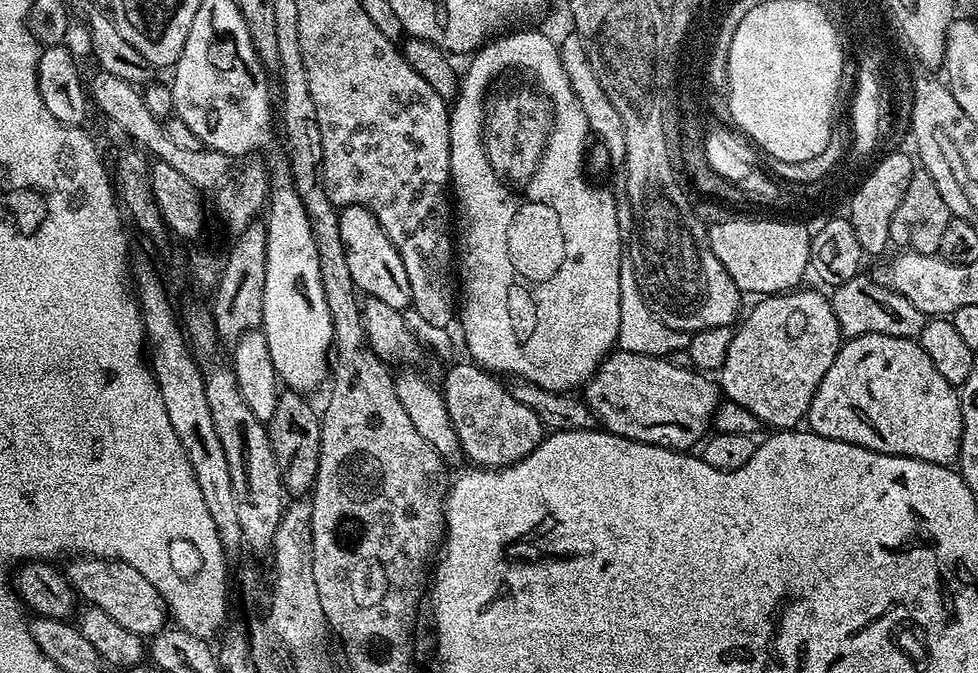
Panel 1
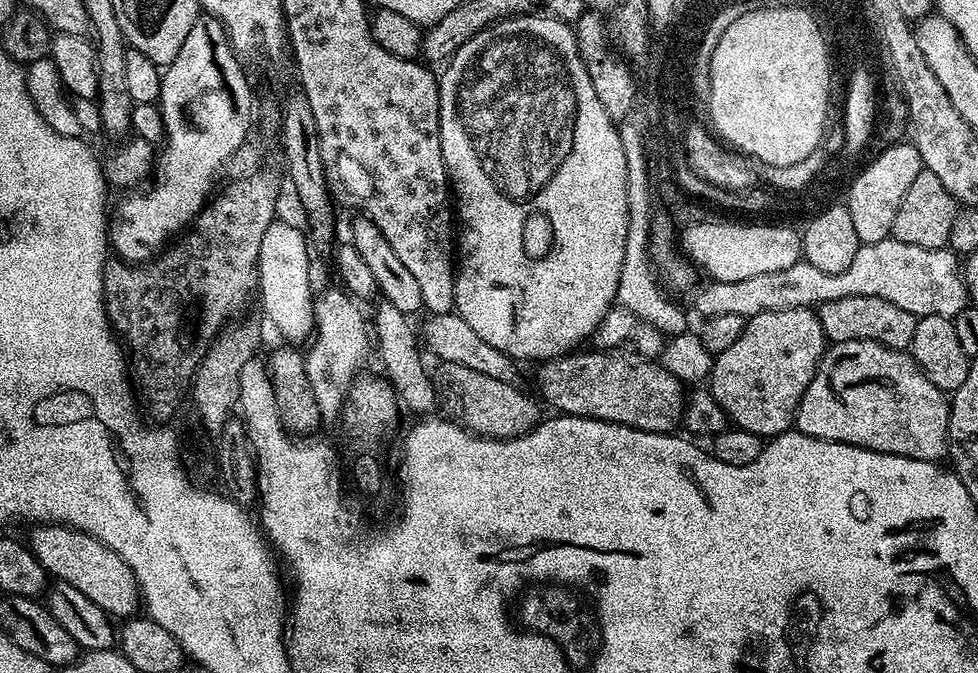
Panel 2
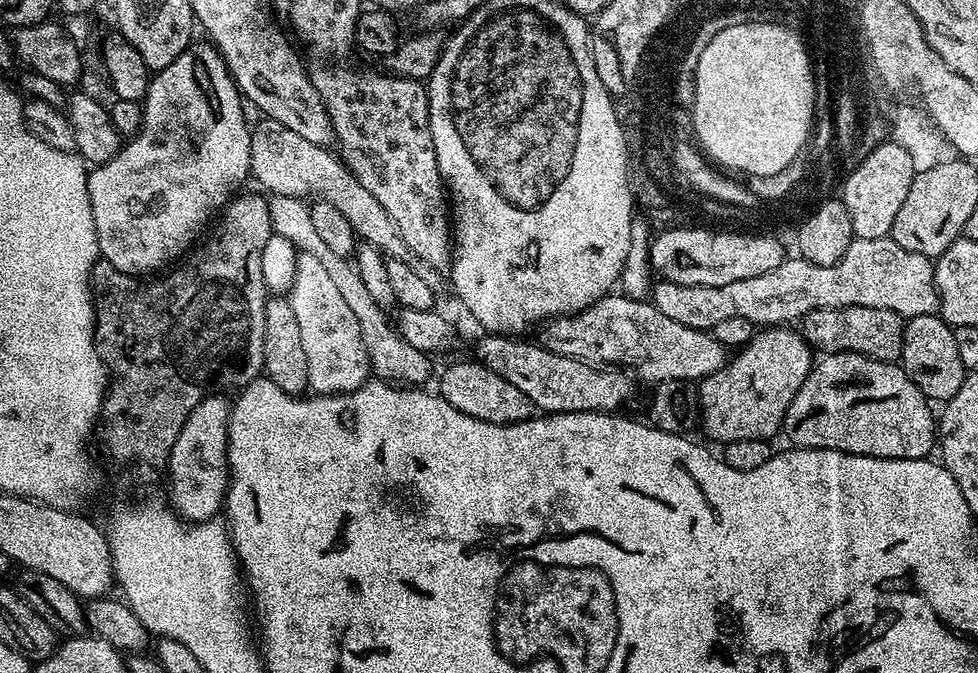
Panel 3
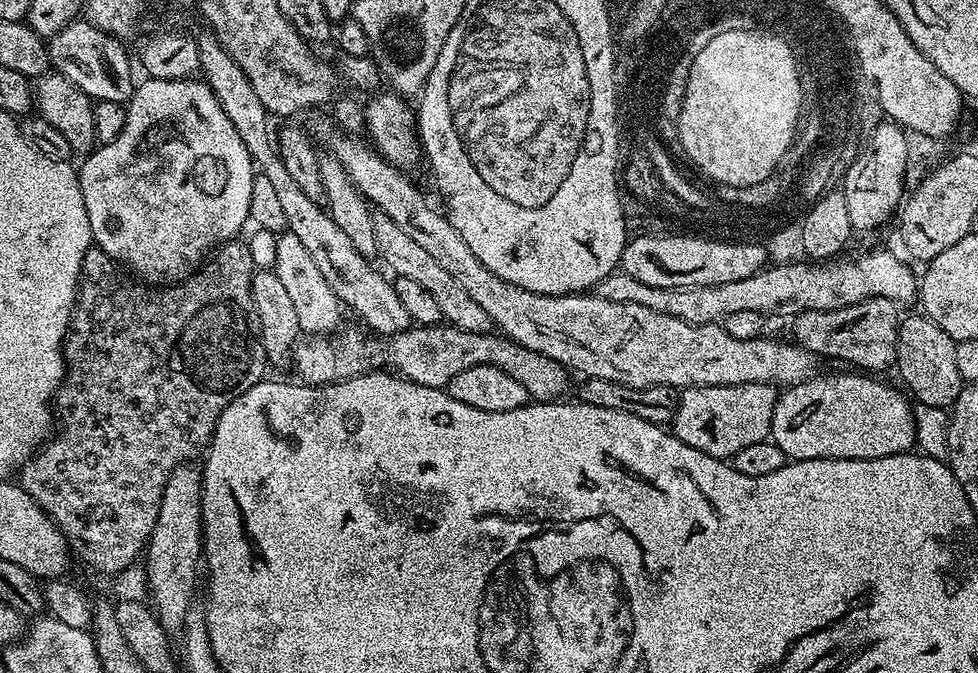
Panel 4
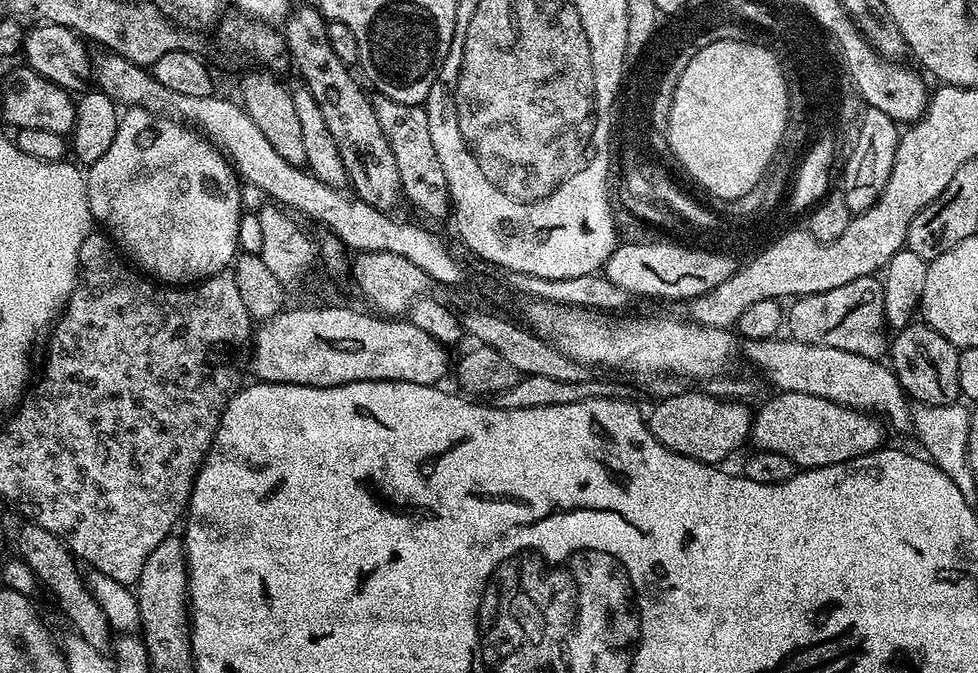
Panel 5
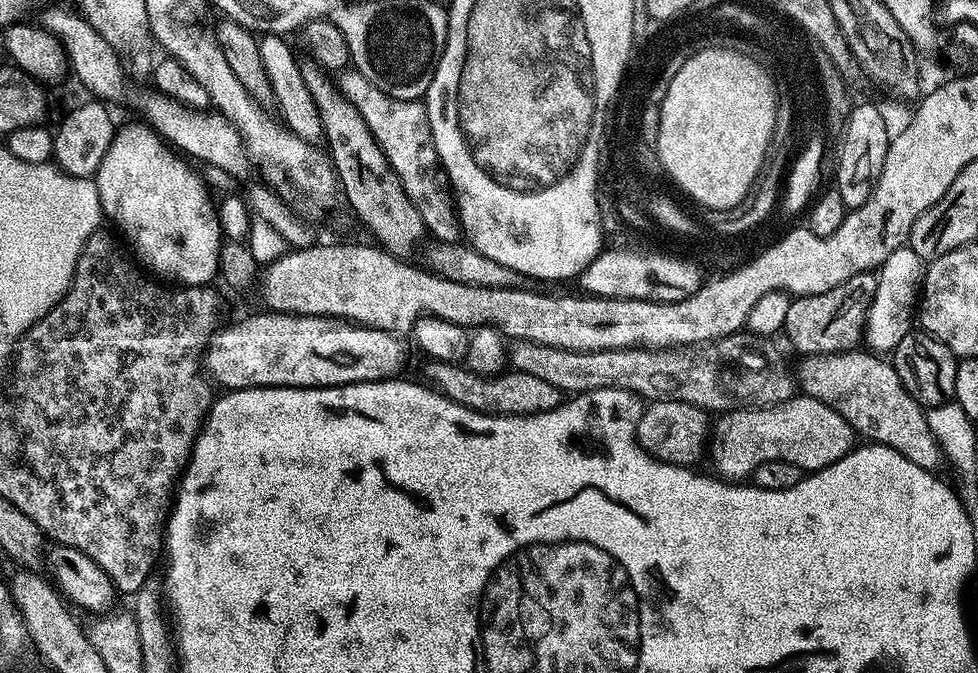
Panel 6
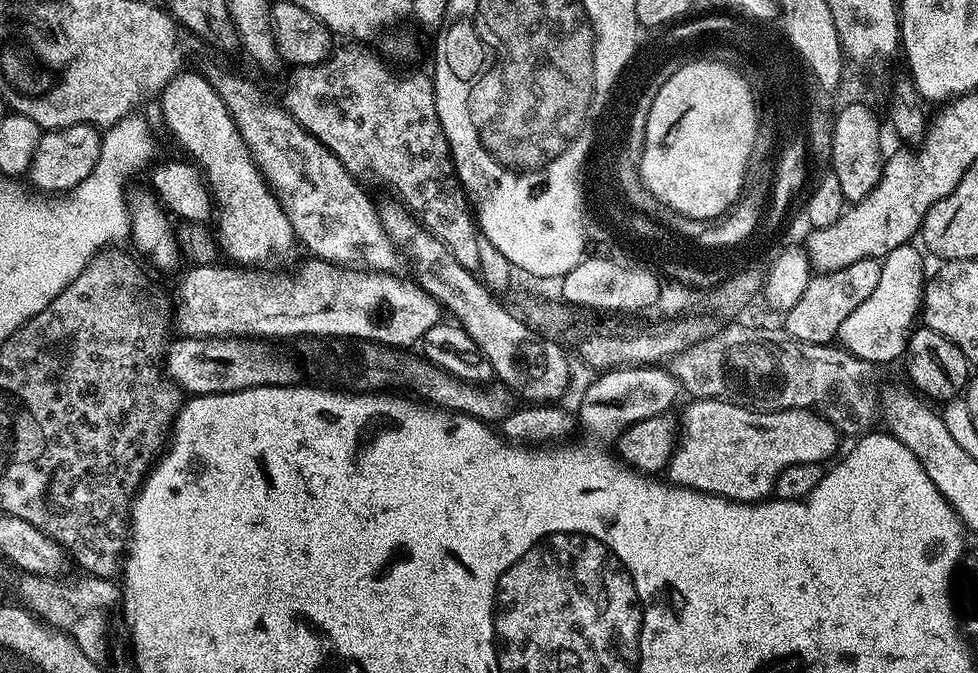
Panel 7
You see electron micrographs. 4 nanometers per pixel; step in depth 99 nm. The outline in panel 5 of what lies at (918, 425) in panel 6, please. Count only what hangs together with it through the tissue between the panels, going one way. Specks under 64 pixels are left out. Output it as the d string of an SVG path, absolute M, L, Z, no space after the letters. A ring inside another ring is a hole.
M791 338L749 340L744 356L780 392L814 394L835 404L867 412L893 424L900 432L910 428L910 400L900 380L887 363L850 354L850 350L830 350L830 346L810 346Z

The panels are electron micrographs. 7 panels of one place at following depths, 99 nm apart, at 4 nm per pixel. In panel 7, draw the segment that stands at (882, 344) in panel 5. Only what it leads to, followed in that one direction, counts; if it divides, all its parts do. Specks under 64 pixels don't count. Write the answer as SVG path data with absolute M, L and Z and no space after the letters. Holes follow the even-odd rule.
M863 260L853 262L842 270L813 275L806 286L802 298L788 312L783 313L782 327L794 338L811 344L831 344L840 335L842 322L870 298L874 286L878 286L878 278L882 274L880 260Z

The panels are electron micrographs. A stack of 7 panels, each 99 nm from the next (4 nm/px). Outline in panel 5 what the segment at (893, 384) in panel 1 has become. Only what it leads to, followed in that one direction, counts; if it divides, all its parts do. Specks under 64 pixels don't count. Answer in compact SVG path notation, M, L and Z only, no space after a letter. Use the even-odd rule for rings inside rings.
M780 392L773 400L766 401L760 409L755 409L750 440L752 444L756 443L755 447L761 452L786 454L786 458L794 461L797 469L831 468L847 460L865 456L868 452L875 452L885 443L883 427L885 425L875 415L857 412L854 408L835 404L826 398L814 398L814 394Z

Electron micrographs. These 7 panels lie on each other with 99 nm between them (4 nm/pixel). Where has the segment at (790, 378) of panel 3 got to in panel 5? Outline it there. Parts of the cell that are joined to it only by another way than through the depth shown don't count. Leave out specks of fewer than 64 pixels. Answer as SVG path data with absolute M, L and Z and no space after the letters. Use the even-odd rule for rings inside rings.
M686 390L677 396L663 397L657 404L660 405L646 416L646 423L653 438L662 446L703 464L723 465L723 460L731 452L738 451L752 435L754 412L751 407L748 409L749 405L744 402L717 398L704 390Z

